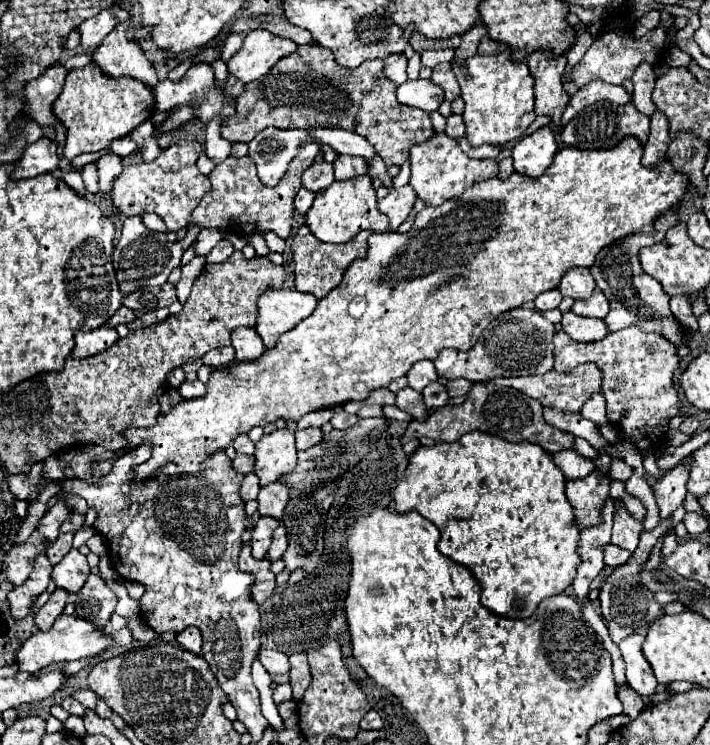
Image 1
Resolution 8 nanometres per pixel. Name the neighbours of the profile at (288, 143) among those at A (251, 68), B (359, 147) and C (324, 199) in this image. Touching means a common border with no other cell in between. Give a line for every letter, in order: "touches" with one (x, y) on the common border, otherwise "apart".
A: apart
B: touches (314, 136)
C: apart

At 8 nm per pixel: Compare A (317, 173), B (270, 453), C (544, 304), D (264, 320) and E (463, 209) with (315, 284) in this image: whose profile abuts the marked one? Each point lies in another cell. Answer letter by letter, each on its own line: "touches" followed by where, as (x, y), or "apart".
A: apart
B: apart
C: apart
D: touches (306, 292)
E: touches (347, 267)

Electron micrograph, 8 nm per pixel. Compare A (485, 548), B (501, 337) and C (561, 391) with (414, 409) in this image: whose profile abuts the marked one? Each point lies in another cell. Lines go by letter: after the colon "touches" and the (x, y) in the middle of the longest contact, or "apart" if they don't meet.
A: apart
B: apart
C: apart

